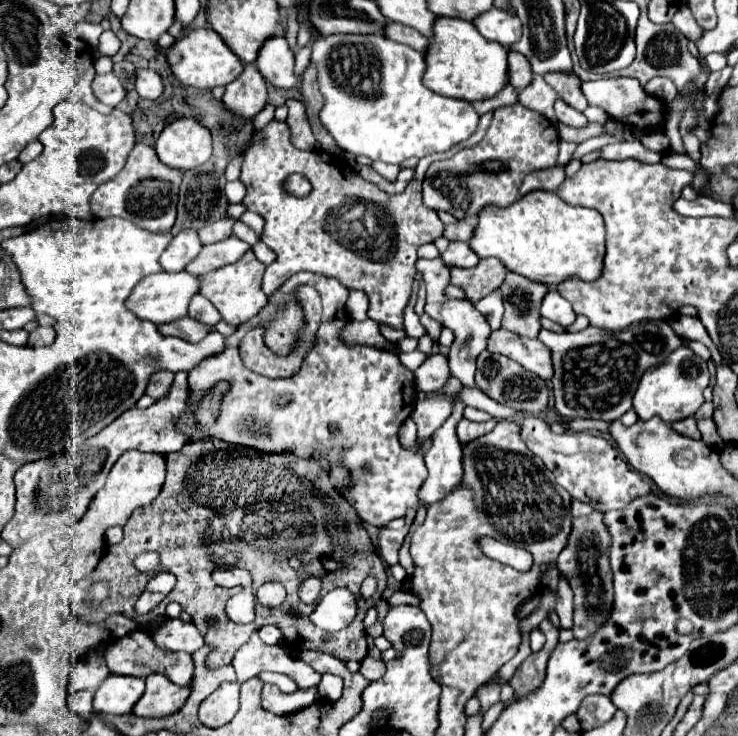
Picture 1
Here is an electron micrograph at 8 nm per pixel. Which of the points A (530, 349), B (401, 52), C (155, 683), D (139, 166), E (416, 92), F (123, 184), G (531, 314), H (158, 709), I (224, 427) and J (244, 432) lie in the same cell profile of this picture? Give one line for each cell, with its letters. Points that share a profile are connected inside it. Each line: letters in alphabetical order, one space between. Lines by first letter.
A
B E
C H
D F
G
I J

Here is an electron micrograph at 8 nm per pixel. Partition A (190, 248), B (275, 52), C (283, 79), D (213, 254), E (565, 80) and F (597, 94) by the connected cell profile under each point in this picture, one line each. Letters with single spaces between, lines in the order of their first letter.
A
B C
D
E
F

